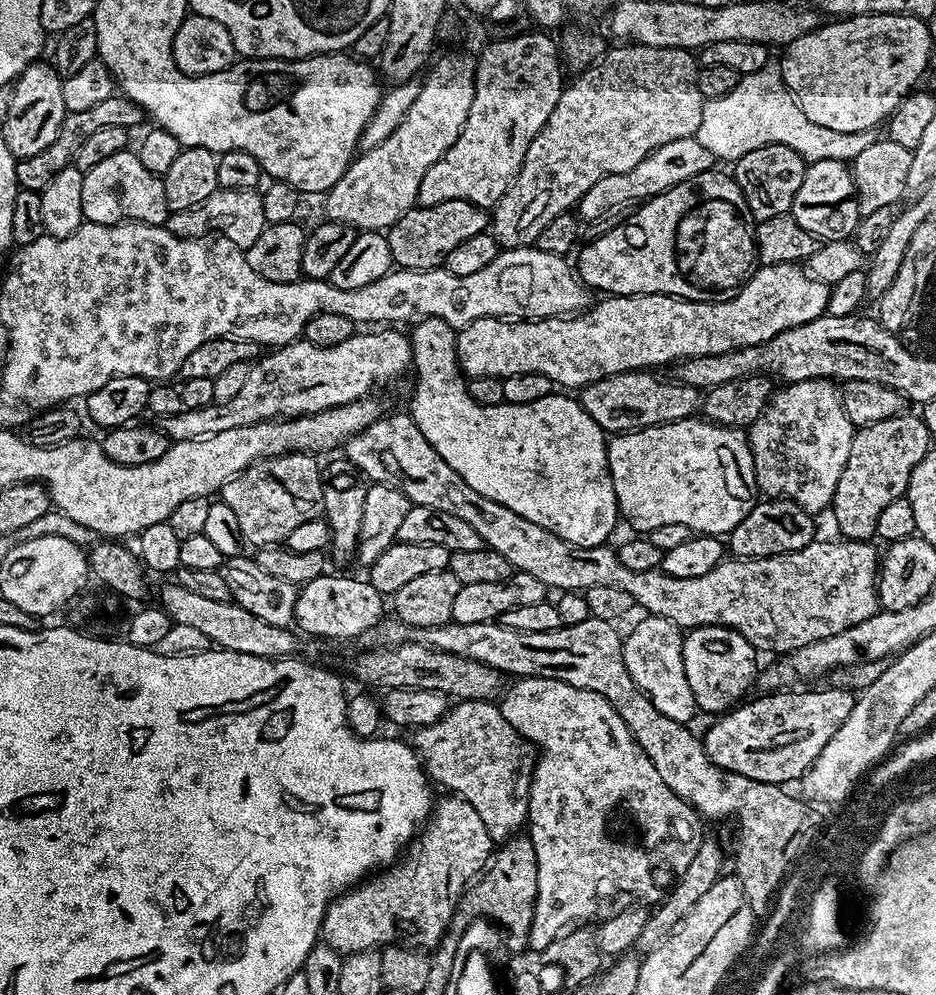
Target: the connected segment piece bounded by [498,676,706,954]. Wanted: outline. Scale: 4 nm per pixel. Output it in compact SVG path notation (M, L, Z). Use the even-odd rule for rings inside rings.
M525 676L517 679L513 684L516 685L509 690L508 697L506 697L506 692L503 699L499 701L500 713L510 722L510 726L514 726L514 730L518 730L518 734L522 734L527 740L532 741L533 744L538 746L540 751L536 769L532 775L532 785L530 786L526 832L532 838L534 854L538 854L538 898L534 906L534 922L530 926L530 934L528 935L528 948L531 951L536 951L536 954L543 954L546 946L550 946L550 942L565 930L571 929L581 922L592 922L588 920L594 919L595 916L607 918L612 913L620 912L623 908L629 907L628 894L641 890L642 878L648 884L654 883L656 880L655 868L659 864L665 864L672 871L672 874L684 872L686 866L690 866L690 858L694 858L694 854L698 854L698 846L706 839L706 832L704 832L703 826L700 825L702 823L700 813L683 796L679 796L670 786L666 786L662 774L658 774L658 770L654 768L654 762L650 762L650 758L644 753L642 746L638 746L638 742L632 736L632 732L626 726L626 722L620 717L618 710L614 710L614 706L606 697L594 690L570 686L561 680L542 678L541 676ZM619 804L625 804L628 807L629 814L636 819L636 824L640 827L640 845L631 844L628 840L615 840L608 833L608 815ZM672 824L681 824L684 829L681 832L675 832L672 829Z

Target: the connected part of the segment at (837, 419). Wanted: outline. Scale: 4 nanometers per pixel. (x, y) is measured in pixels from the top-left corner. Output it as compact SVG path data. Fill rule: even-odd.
M831 379L803 380L793 384L785 383L783 387L781 392L779 389L773 395L770 407L746 432L756 467L756 486L765 497L793 500L798 506L802 506L802 510L819 514L823 508L825 511L831 505L838 478L842 478L842 470L846 470L854 425L844 409L841 389Z

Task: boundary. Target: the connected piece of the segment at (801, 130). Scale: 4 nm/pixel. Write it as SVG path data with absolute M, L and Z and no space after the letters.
M776 66L741 76L738 86L734 86L730 94L722 94L722 98L705 100L702 126L698 126L695 137L720 162L735 162L742 158L742 154L750 154L750 150L758 150L758 146L767 144L790 146L806 162L826 158L851 162L858 158L858 154L862 154L862 150L874 146L878 138L873 130L843 132L818 126L818 122L810 122L810 118L802 114L796 97L788 91L784 84L784 76Z

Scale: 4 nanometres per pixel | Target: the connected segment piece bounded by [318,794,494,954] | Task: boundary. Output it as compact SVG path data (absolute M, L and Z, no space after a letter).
M448 794L445 797L445 800L435 801L432 815L395 864L369 875L363 882L341 892L328 905L326 914L318 921L318 932L323 943L341 954L371 952L397 942L421 950L435 949L454 918L461 896L488 867L494 851L494 842L486 825L482 823L482 818L478 818L478 810L474 810L474 806L470 806L470 802L466 802L461 796Z

